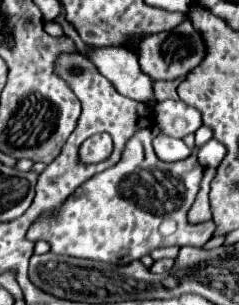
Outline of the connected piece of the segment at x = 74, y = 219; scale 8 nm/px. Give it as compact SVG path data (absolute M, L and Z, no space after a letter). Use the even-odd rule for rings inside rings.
M155 125L139 129L125 143L123 155L115 167L83 183L79 193L73 193L71 201L67 201L59 213L43 215L31 225L27 239L43 239L51 245L51 251L59 255L103 263L131 263L149 255L153 249L167 245L203 247L213 237L215 223L207 221L191 225L187 221L187 211L191 209L203 179L203 167L195 155L175 163L161 161L151 145L155 133Z

